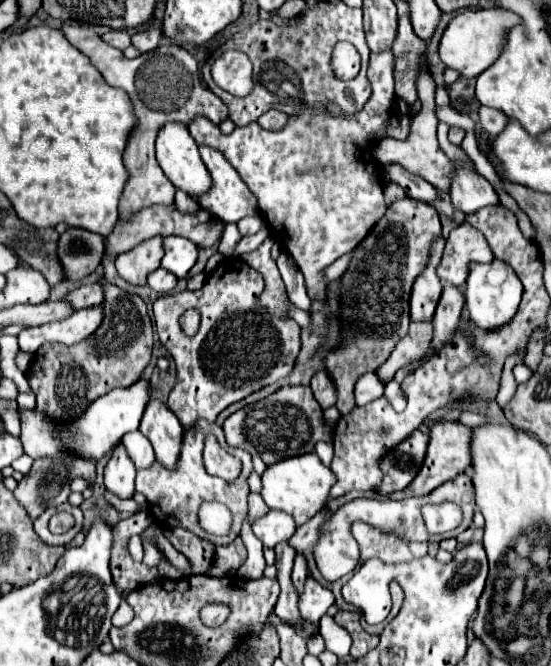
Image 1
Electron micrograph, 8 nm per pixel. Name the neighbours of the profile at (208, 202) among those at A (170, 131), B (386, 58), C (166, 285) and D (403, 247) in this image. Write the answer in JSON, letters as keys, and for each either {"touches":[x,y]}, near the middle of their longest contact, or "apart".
{"A":{"touches":[206,170]},"B":{"touches":[237,173]},"C":"apart","D":"apart"}

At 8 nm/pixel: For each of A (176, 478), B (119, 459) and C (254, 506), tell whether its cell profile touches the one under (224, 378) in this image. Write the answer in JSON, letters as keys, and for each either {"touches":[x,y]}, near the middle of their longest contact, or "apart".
{"A":{"touches":[198,419]},"B":"apart","C":"apart"}

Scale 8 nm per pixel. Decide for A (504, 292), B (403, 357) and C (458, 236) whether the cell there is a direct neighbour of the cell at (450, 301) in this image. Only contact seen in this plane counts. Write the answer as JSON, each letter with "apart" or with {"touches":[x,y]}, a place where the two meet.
{"A":{"touches":[463,300]},"B":{"touches":[432,334]},"C":{"touches":[454,285]}}

